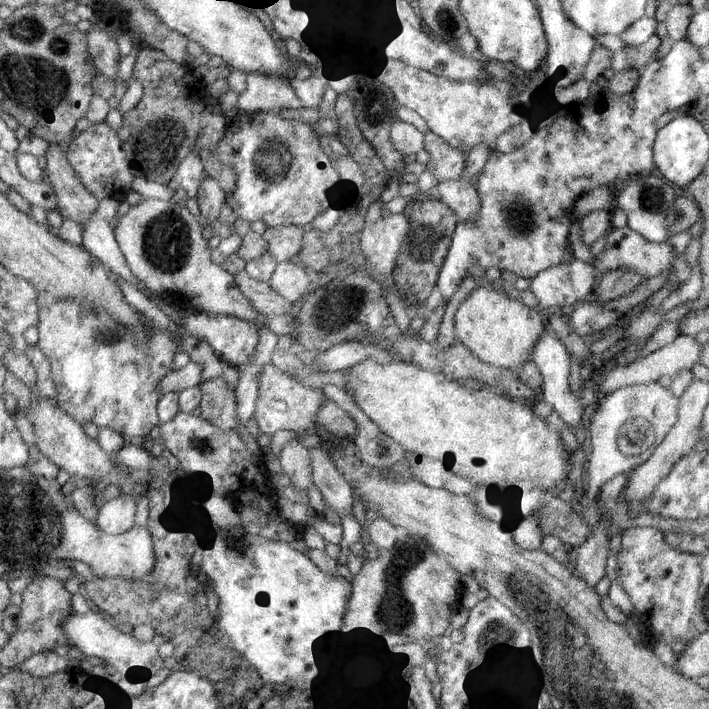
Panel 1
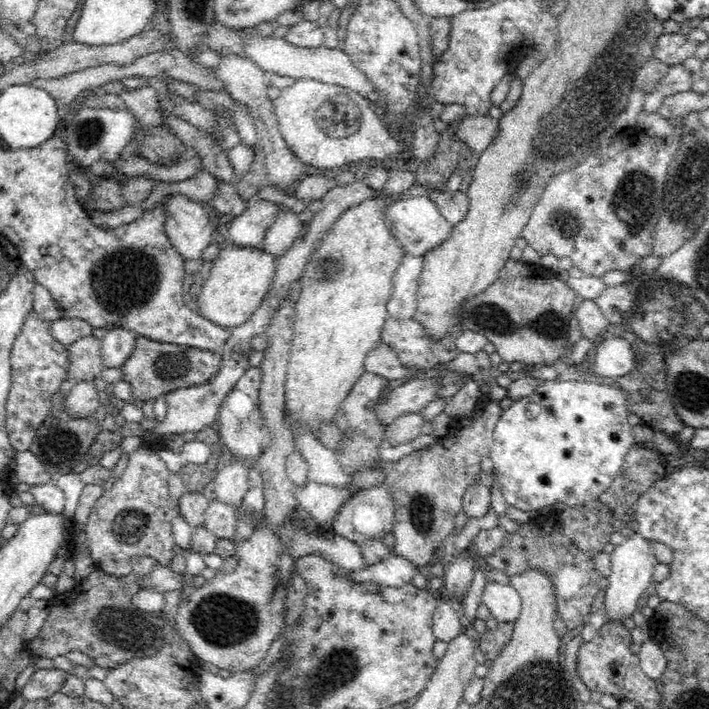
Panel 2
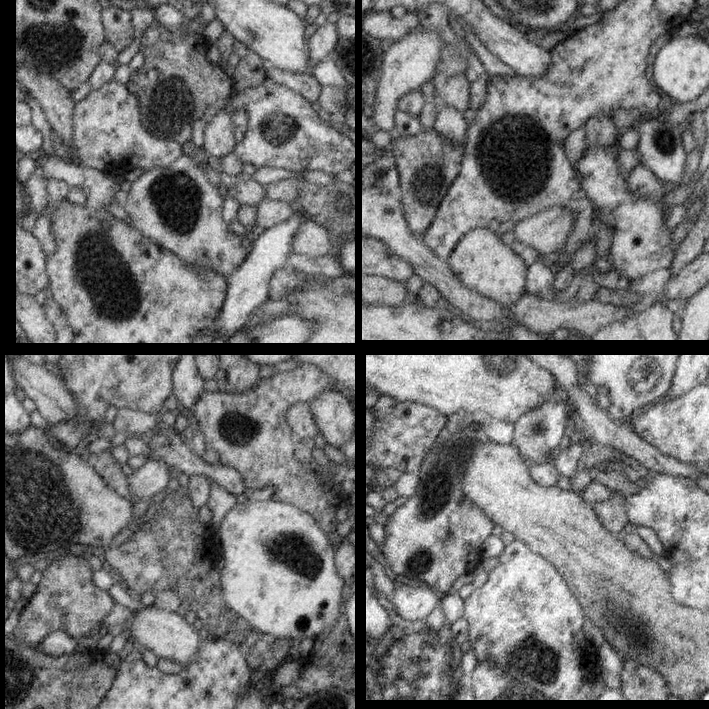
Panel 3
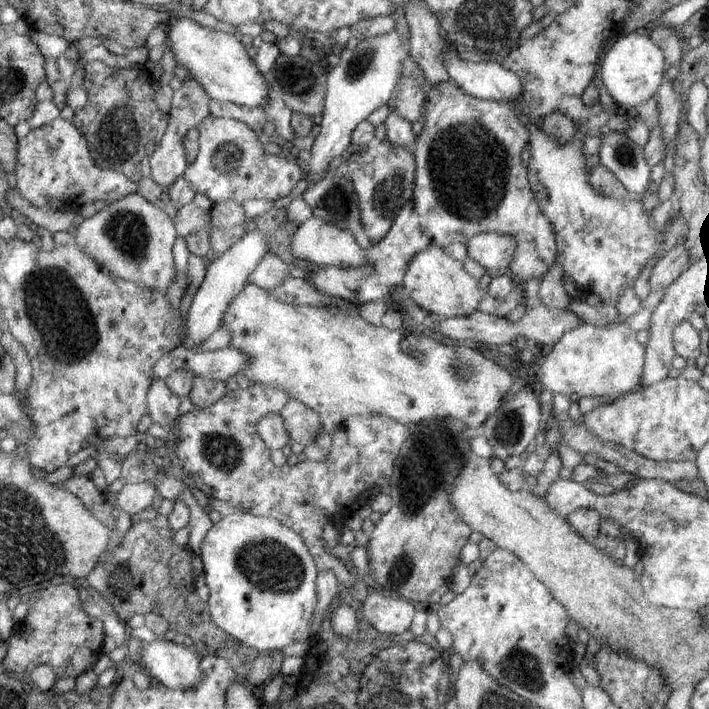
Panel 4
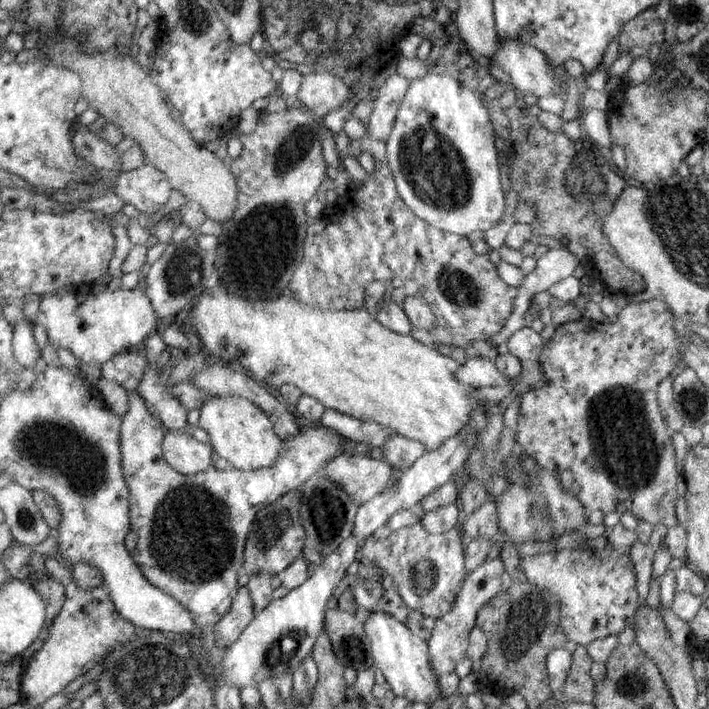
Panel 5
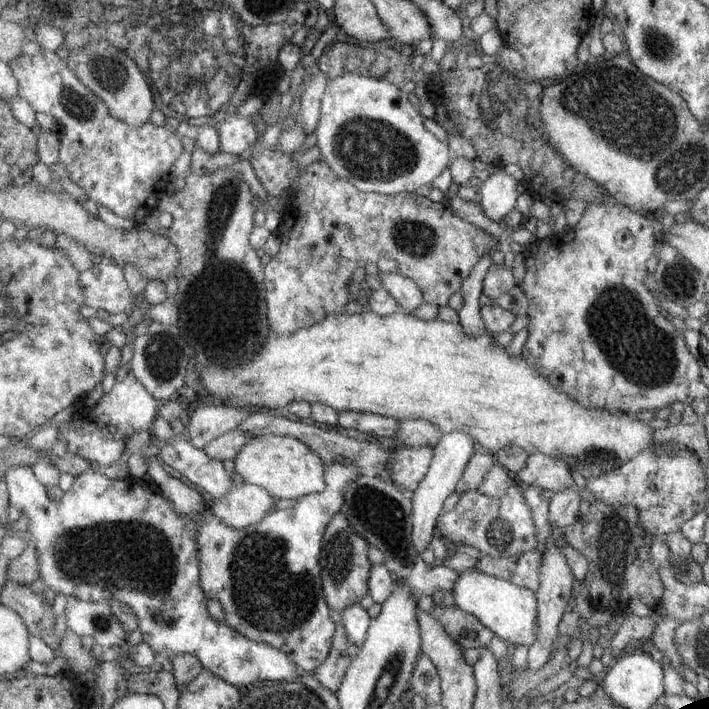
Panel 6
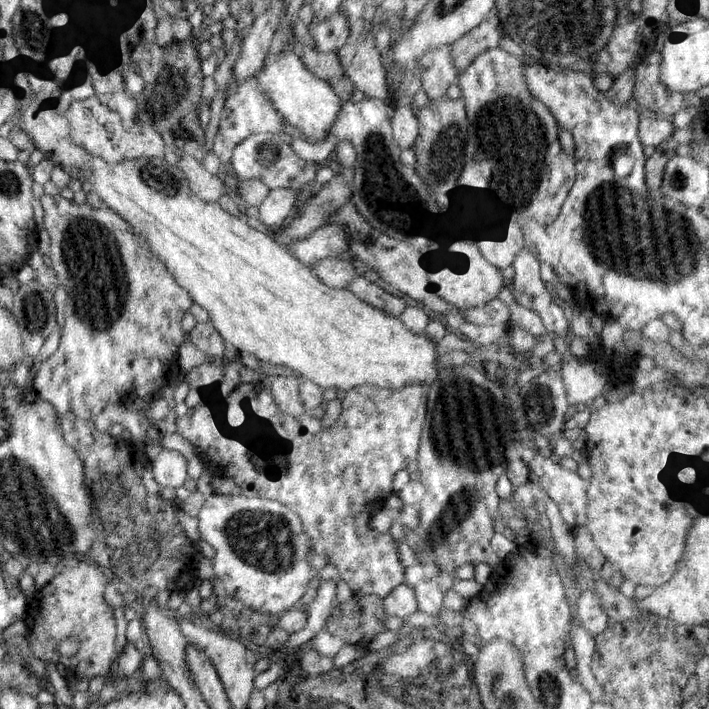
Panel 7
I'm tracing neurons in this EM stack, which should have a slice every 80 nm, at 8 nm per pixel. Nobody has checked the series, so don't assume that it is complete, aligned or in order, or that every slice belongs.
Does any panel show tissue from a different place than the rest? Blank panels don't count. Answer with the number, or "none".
none

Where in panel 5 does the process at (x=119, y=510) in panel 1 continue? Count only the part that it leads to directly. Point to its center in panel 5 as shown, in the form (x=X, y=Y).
(x=555, y=265)

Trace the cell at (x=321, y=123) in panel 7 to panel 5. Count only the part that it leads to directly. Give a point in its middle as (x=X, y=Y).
(x=403, y=659)

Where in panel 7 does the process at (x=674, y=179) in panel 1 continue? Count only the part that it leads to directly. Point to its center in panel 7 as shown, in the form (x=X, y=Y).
(x=695, y=53)

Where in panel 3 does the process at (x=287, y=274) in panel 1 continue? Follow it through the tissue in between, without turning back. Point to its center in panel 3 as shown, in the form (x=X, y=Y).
(x=312, y=240)

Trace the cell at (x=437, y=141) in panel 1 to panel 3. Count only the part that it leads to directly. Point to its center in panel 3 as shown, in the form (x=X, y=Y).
(x=454, y=92)

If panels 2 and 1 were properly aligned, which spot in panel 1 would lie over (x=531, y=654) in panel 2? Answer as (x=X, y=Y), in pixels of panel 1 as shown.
(x=69, y=533)

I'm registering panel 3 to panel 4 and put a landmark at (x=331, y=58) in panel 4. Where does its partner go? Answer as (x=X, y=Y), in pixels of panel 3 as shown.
(x=385, y=33)

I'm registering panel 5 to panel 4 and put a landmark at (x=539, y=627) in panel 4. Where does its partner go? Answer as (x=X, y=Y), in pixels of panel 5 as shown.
(x=179, y=61)

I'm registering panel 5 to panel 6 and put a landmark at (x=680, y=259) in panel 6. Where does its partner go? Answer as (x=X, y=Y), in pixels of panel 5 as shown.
(x=701, y=386)

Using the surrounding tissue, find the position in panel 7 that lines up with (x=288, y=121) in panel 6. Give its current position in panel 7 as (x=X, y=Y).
(x=341, y=598)

